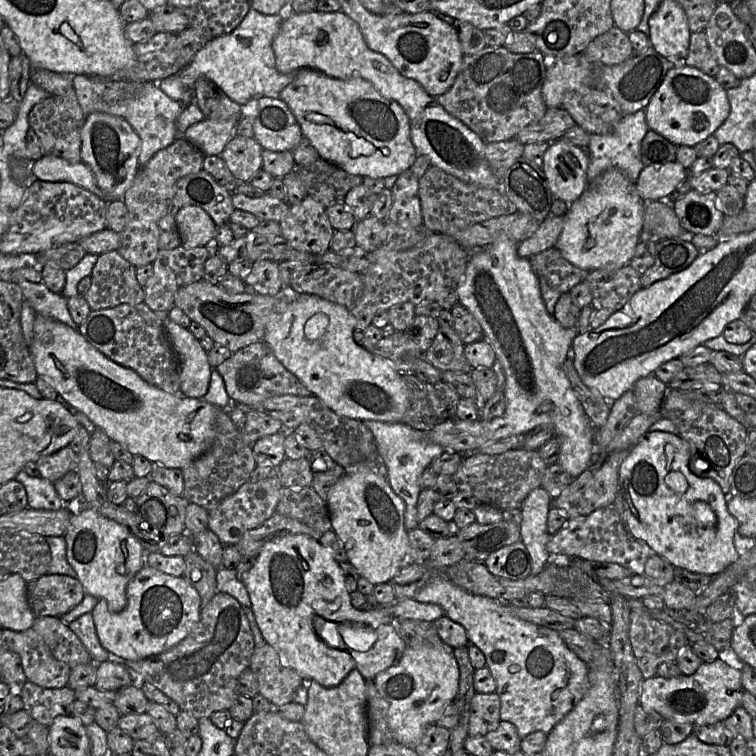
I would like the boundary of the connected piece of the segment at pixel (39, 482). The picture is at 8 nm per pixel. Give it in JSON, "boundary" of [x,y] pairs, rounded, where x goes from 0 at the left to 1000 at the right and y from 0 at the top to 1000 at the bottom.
{"boundary":[[[26,623],[20,634],[34,647],[37,672],[74,676],[85,671],[95,673],[98,668],[82,661],[73,648],[70,638],[65,635],[40,630],[32,623]]]}

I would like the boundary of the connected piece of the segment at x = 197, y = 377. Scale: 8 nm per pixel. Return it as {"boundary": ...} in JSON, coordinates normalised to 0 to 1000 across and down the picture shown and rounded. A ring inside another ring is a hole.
{"boundary":[[[222,418],[216,427],[237,479],[239,520],[253,526],[269,526],[282,491],[275,466],[249,435],[233,429]]]}

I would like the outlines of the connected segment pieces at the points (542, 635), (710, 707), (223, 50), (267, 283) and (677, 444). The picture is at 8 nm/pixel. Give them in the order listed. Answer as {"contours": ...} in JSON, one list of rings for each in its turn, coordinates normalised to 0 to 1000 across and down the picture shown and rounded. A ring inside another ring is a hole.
{"contours":[[[[575,758],[574,762],[550,784],[548,794],[554,798],[581,800],[589,810],[587,815],[614,829],[620,851],[631,854],[639,862],[643,872],[643,882],[648,886],[656,901],[655,917],[660,921],[663,930],[661,952],[679,958],[688,978],[712,967],[726,971],[729,966],[771,925],[778,910],[778,881],[749,856],[747,851],[739,843],[739,836],[687,819],[673,807],[669,796],[624,786],[598,771],[587,759]]],[[[948,872],[943,877],[930,876],[915,893],[901,893],[884,898],[866,894],[852,899],[848,906],[844,934],[854,943],[870,943],[876,947],[878,954],[913,956],[918,960],[929,960],[956,955],[963,950],[974,937],[980,934],[984,915],[981,907],[981,889],[956,873]]],[[[331,12],[306,44],[278,52],[254,81],[234,97],[210,106],[209,116],[221,127],[245,139],[255,135],[254,116],[267,102],[280,107],[294,122],[316,139],[347,127],[370,130],[370,122],[389,104],[392,97],[372,98],[365,90],[360,56],[377,24],[377,16],[349,20]]],[[[360,344],[335,347],[332,360],[321,372],[340,389],[364,392],[374,382],[369,353]]],[[[876,570],[857,571],[833,597],[819,619],[819,648],[811,671],[821,683],[832,706],[851,716],[870,735],[896,751],[944,763],[978,739],[971,709],[975,688],[962,673],[963,660],[954,644],[942,634],[921,630],[915,622],[915,602],[910,587],[899,577]],[[930,663],[939,668],[947,681],[947,694],[925,697],[917,684],[917,668]]]]}

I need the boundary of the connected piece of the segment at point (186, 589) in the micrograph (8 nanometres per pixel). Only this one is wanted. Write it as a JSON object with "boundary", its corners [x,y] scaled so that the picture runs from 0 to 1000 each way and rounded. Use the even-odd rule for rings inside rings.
{"boundary":[[[196,746],[171,770],[167,787],[168,800],[160,810],[147,811],[139,792],[130,792],[120,808],[131,848],[152,874],[183,874],[213,865],[235,853],[265,820],[267,798],[262,782],[242,762],[220,759]]]}

